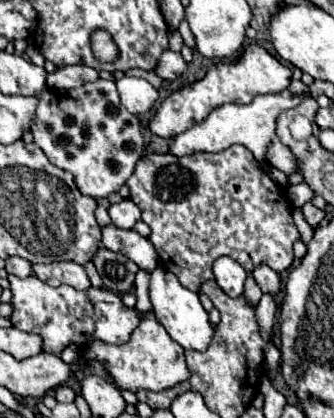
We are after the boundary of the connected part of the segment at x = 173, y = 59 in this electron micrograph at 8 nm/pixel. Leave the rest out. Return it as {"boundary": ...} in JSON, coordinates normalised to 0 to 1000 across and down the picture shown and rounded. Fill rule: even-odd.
{"boundary":[[[497,120],[479,139],[479,153],[467,163],[467,177],[485,182],[491,191],[527,191],[545,172],[557,167],[557,148],[545,139],[539,124],[515,124],[515,120]]]}

